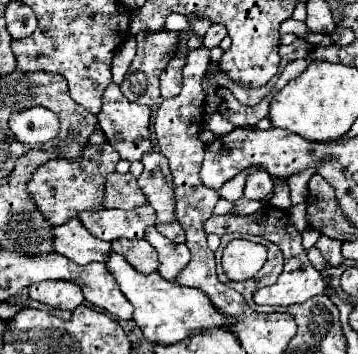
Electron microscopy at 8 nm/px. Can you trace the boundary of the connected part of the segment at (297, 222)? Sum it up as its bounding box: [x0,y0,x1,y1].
[290,204,308,232]

